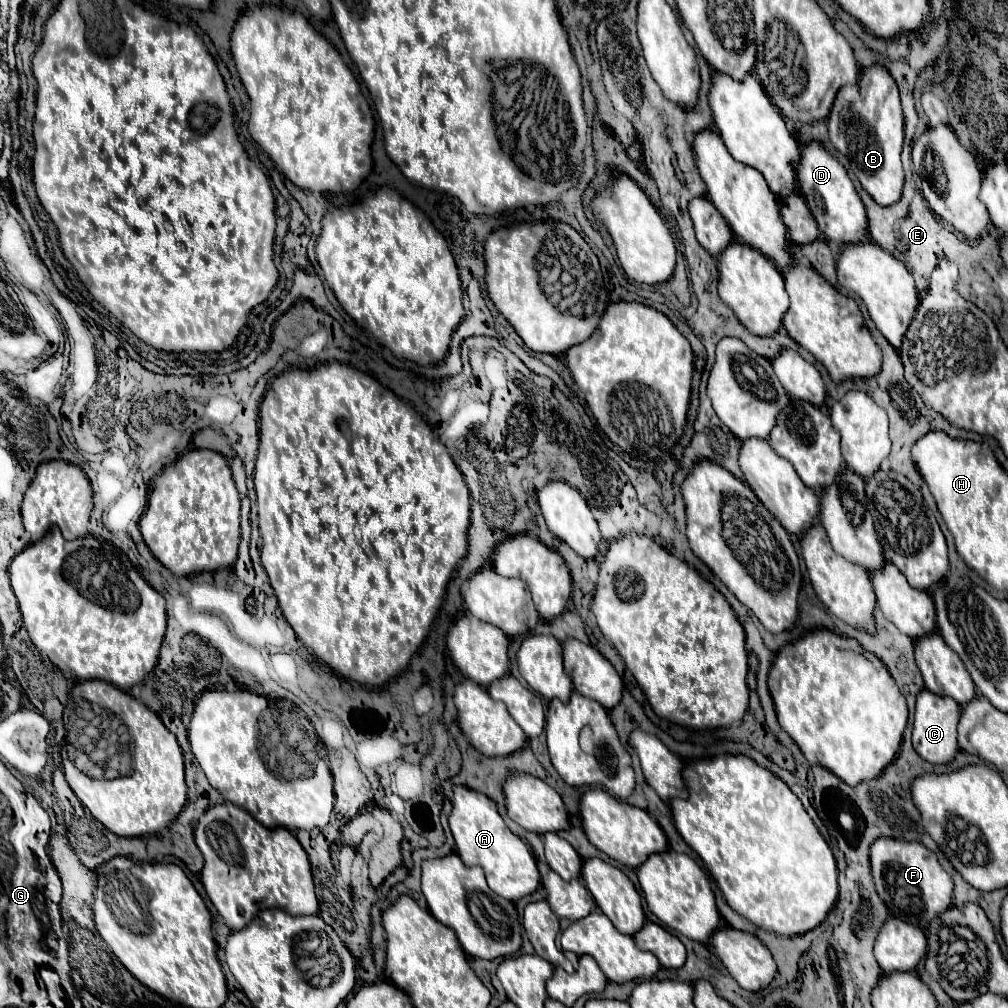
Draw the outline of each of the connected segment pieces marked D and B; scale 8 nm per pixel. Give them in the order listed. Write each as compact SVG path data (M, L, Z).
M818 142L802 146L802 158L796 168L796 178L800 182L800 194L806 200L812 216L818 222L820 232L838 244L856 244L868 238L868 220L860 196L854 190L854 184L844 170L844 166L828 154Z
M878 64L870 66L862 72L856 86L842 88L826 122L834 148L850 160L850 168L864 190L880 206L890 206L898 202L904 186L904 170L900 162L904 142L904 116L898 86L890 78L888 70Z

